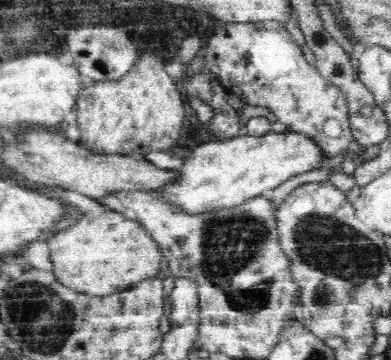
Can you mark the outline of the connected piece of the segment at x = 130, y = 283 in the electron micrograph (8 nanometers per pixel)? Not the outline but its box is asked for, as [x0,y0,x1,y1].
[49,211,161,296]

